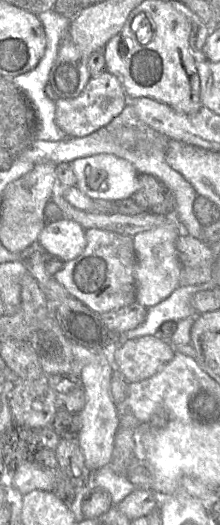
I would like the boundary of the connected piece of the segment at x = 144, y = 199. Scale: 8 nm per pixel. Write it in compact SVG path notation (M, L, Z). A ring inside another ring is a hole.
M138 175L138 188L130 197L145 212L154 215L175 214L176 200L172 190L158 178Z

